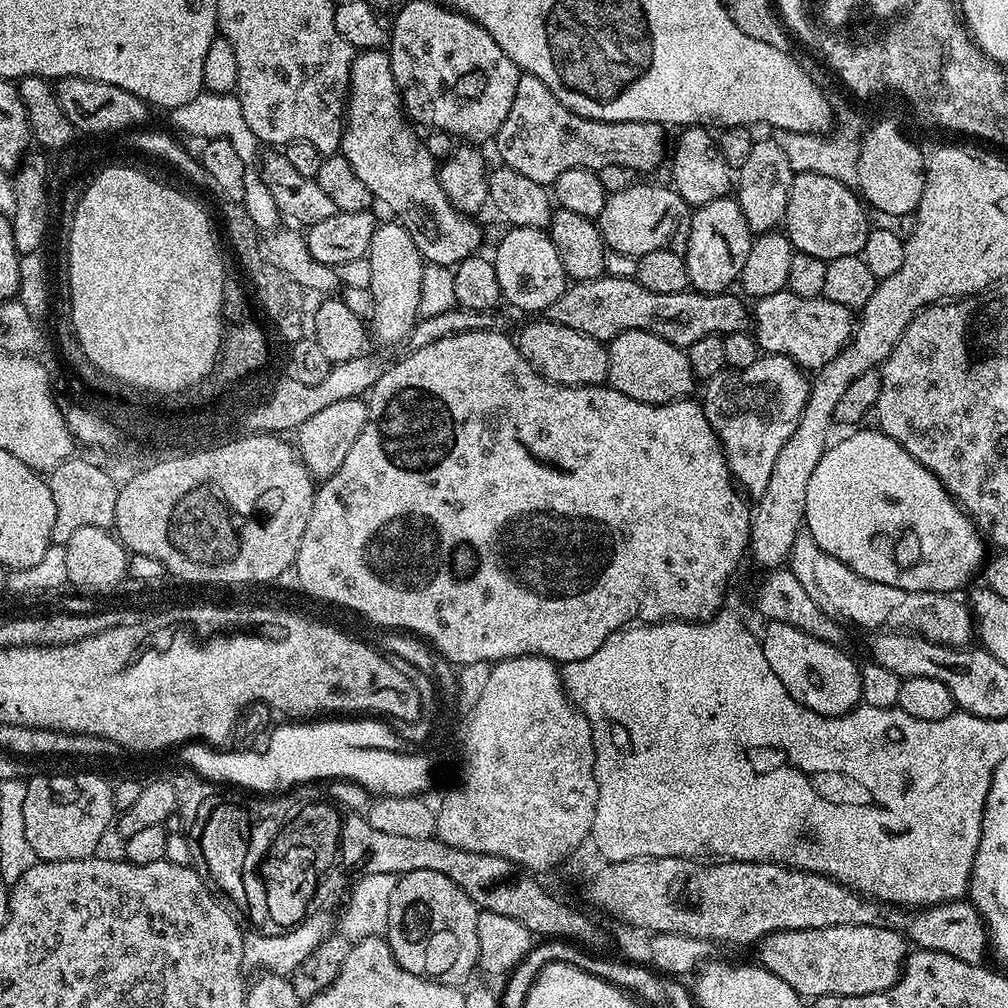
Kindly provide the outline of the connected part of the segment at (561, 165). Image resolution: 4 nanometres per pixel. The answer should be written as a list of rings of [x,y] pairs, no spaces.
[[[527,74],[521,75],[518,90],[514,94],[514,102],[510,106],[510,114],[506,114],[506,122],[496,132],[494,145],[500,151],[503,167],[518,170],[525,178],[534,182],[551,186],[566,170],[575,168],[595,168],[597,170],[613,164],[628,169],[629,173],[652,172],[660,163],[665,163],[666,148],[664,152],[665,125],[651,124],[650,122],[606,122],[605,120],[591,120],[572,112],[538,78]]]

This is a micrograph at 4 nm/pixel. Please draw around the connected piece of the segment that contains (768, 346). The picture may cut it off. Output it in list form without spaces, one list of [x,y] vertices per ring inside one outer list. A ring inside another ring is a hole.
[[[785,290],[759,297],[755,304],[754,335],[761,353],[785,356],[805,370],[825,368],[852,339],[853,309],[838,302],[823,298],[798,298],[798,294]]]

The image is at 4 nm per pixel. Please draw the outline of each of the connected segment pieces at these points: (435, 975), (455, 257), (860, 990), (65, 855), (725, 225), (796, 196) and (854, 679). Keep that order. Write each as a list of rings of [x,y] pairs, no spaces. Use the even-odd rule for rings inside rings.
[[[414,870],[410,874],[399,877],[394,886],[394,894],[390,894],[390,918],[388,919],[388,930],[386,939],[390,950],[394,954],[394,958],[405,968],[410,974],[415,976],[423,976],[426,980],[437,980],[439,984],[451,984],[453,986],[463,985],[463,980],[478,968],[478,918],[480,912],[475,902],[458,886],[454,886],[454,882],[450,882],[450,878],[446,878],[446,874],[434,874],[434,870]]]
[[[366,48],[357,51],[352,57],[348,102],[344,133],[340,139],[339,155],[350,162],[354,174],[370,189],[370,194],[380,200],[393,212],[395,219],[403,223],[404,229],[414,238],[420,255],[430,264],[441,264],[447,268],[460,264],[466,258],[477,255],[480,248],[480,228],[473,217],[459,212],[450,202],[446,190],[442,190],[438,175],[438,161],[431,156],[423,139],[411,128],[409,117],[400,101],[400,91],[394,82],[394,70],[390,66],[387,51],[381,48]]]
[[[879,924],[771,932],[755,948],[759,967],[782,978],[801,998],[861,996],[886,990],[900,979],[910,951],[901,933]]]
[[[80,772],[77,776],[36,776],[29,779],[27,785],[22,823],[26,825],[26,839],[37,861],[70,862],[97,855],[99,848],[96,847],[114,824],[113,785],[107,784],[96,772]]]
[[[731,195],[706,202],[706,206],[695,209],[690,222],[688,245],[682,253],[689,285],[695,291],[707,293],[729,289],[740,275],[753,239],[754,233],[742,214],[740,202]]]
[[[797,172],[793,175],[782,228],[795,251],[826,262],[861,255],[870,229],[870,216],[864,213],[865,201],[852,191],[849,185],[838,182],[838,178],[826,178],[826,174]]]
[[[767,621],[764,636],[759,637],[762,654],[770,662],[770,670],[778,674],[778,682],[786,686],[790,698],[823,716],[844,716],[861,703],[861,665],[855,664],[839,644],[822,642],[786,622]]]

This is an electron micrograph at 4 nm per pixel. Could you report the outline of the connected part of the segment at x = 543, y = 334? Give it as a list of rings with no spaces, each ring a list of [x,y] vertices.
[[[532,318],[518,335],[518,347],[522,358],[540,376],[546,377],[552,384],[604,384],[608,378],[608,350],[601,341],[590,338],[578,330],[570,330],[570,326],[562,326],[547,318]]]

